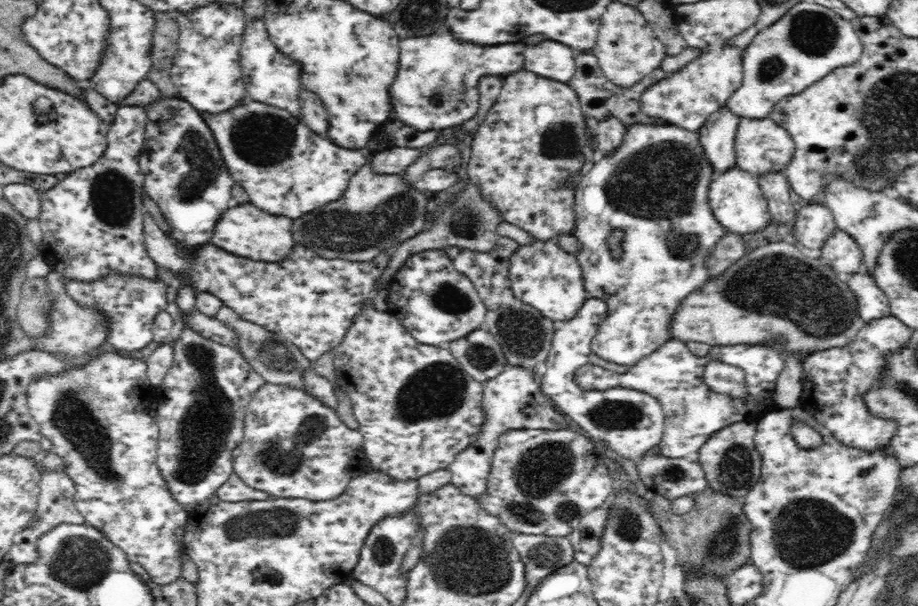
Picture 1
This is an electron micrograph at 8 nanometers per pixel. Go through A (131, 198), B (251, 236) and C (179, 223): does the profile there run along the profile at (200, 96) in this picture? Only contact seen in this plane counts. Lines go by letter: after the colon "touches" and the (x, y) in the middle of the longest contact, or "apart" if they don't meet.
A: apart
B: apart
C: touches (189, 103)

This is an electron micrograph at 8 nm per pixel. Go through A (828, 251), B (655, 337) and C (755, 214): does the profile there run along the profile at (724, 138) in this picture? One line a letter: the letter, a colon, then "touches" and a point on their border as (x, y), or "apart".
A: apart
B: touches (705, 153)
C: touches (725, 169)

